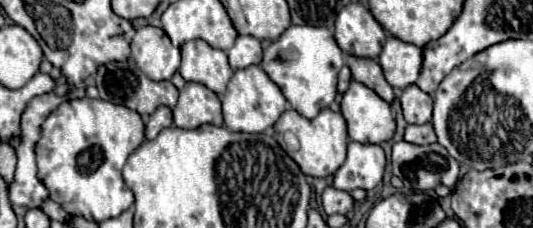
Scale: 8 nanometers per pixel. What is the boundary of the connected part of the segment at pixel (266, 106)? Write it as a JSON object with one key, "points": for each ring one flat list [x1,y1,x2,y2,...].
{"points":[[246,67,236,71,228,83,226,93,220,96,224,125,236,133,264,133,272,127,280,115,286,111,286,97,278,91,278,85,270,81,270,77,258,67]]}

